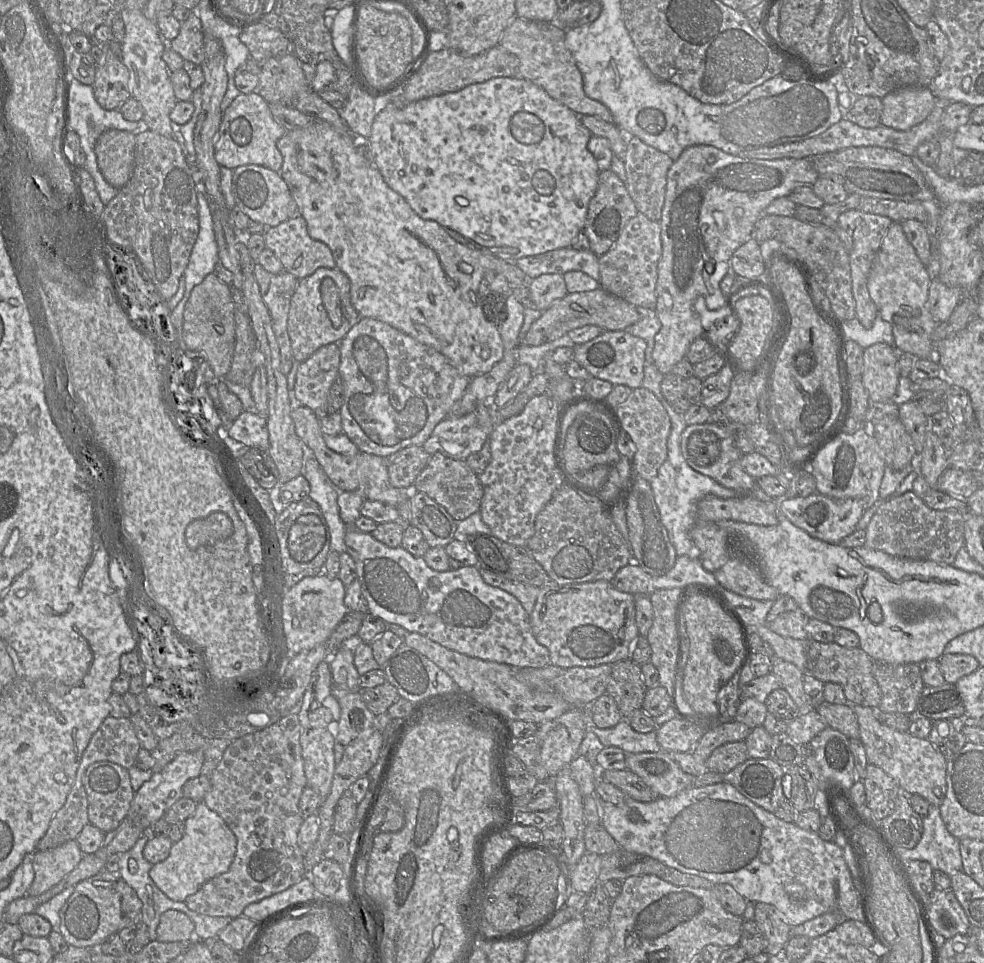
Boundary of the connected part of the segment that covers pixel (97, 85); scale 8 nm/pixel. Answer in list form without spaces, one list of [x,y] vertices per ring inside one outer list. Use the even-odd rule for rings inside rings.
[[[108,47],[105,61],[97,67],[93,83],[94,97],[105,110],[119,109],[131,97],[129,71],[119,54]]]

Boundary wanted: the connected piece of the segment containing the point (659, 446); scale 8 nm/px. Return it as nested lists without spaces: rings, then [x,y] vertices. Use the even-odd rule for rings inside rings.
[[[639,387],[633,389],[629,397],[616,408],[624,431],[626,431],[635,443],[637,451],[631,461],[634,475],[642,477],[650,482],[658,473],[660,466],[667,459],[667,441],[671,431],[669,415],[658,398],[650,390]]]

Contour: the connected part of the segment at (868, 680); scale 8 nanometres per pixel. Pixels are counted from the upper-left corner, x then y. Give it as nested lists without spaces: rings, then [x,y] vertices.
[[[807,642],[806,672],[823,683],[839,684],[848,704],[878,708],[881,691],[873,676],[873,660],[860,648],[846,648],[837,643]]]

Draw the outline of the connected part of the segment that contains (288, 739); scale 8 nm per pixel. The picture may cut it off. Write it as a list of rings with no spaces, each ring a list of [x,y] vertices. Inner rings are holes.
[[[288,713],[263,730],[233,740],[211,774],[211,786],[203,802],[225,821],[234,833],[237,846],[227,872],[204,883],[185,900],[188,908],[200,914],[236,918],[245,907],[298,883],[306,875],[304,857],[298,845],[298,834],[304,820],[299,799],[307,786],[301,745],[301,726],[297,713]]]

